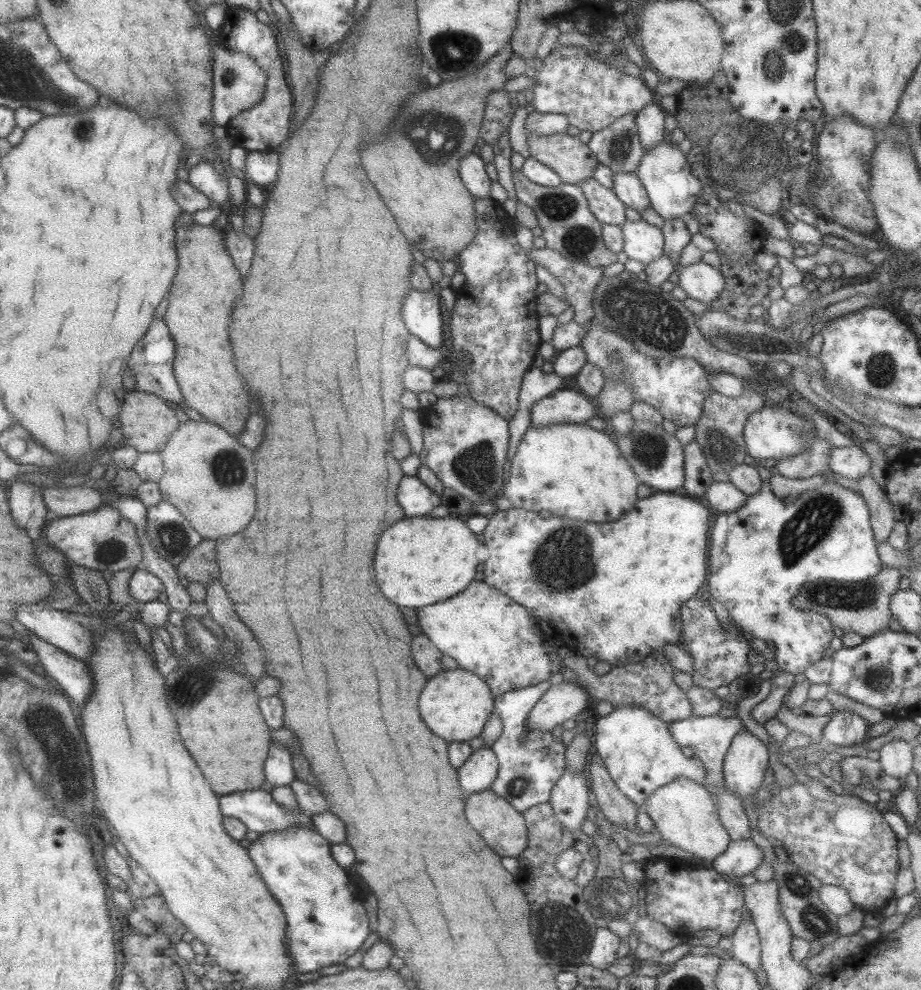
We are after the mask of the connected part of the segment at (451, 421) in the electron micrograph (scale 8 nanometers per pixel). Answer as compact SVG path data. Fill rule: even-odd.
M457 393L449 398L438 397L430 407L423 409L423 449L419 455L421 464L426 465L442 481L445 487L472 500L473 504L493 504L494 498L502 495L504 486L504 464L509 449L509 421L476 402L470 394Z

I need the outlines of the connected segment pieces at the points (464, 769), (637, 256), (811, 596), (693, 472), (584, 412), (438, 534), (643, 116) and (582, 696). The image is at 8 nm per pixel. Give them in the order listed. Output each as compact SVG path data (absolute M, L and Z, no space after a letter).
M486 746L475 750L457 769L460 786L466 795L489 789L498 771L499 760L491 747Z
M643 219L627 220L621 227L624 236L623 252L628 258L647 265L662 257L665 240L660 227Z
M883 568L876 576L858 582L831 582L816 580L806 582L802 592L792 600L794 608L812 610L825 615L833 626L841 628L845 633L855 632L866 638L889 630L892 612L890 602L892 596L898 592L903 572L898 568Z
M695 440L684 447L684 452L685 479L683 487L686 495L699 497L705 494L707 488L713 483L713 472L707 465L706 457Z
M567 389L544 394L530 409L531 426L580 425L596 415L600 416L594 397Z
M422 516L422 518L406 518L382 534L378 542L378 550L374 556L376 564L376 580L386 598L398 606L408 606L408 608L422 608L434 602L442 602L450 596L456 596L462 592L472 580L475 580L476 566L480 563L476 557L480 542L474 532L466 526L466 521L459 517L435 518L431 516Z
M655 99L636 116L638 137L644 151L650 151L664 142L665 116L668 111Z
M562 681L540 697L528 716L528 729L552 732L573 717L579 718L587 710L589 694L576 682Z

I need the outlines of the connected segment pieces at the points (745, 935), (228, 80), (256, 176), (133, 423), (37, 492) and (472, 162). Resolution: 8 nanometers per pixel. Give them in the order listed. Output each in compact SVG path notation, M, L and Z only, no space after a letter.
M743 918L731 937L733 958L755 973L761 970L761 938L753 921Z
M220 42L213 43L212 118L218 127L225 127L234 117L258 105L264 99L267 72L243 52L231 51Z
M276 150L268 152L248 151L245 164L246 176L256 185L273 183L279 172L279 154Z
M140 390L126 394L126 400L124 400L118 419L122 423L121 429L124 435L121 444L134 447L139 453L159 453L180 425L175 411L165 400L157 394L140 392Z
M13 482L9 507L14 522L25 528L30 538L38 539L50 516L41 497L41 487L31 482Z
M470 154L466 159L462 159L459 174L465 188L473 197L491 198L492 180L488 177L484 160L480 156Z

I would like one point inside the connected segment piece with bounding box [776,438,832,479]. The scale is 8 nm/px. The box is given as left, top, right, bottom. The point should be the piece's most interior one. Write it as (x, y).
(807, 464)

